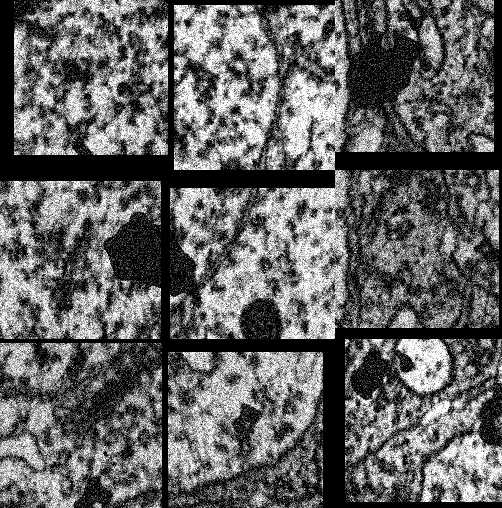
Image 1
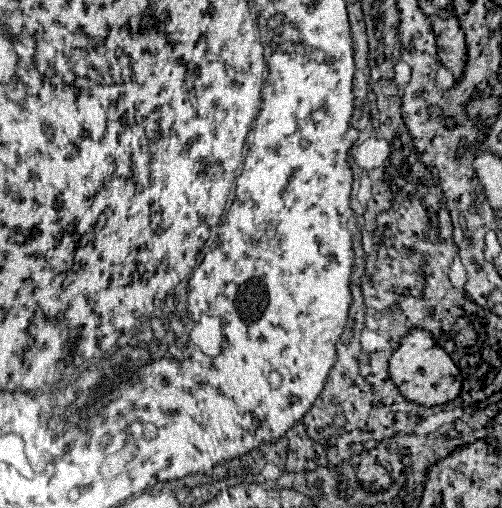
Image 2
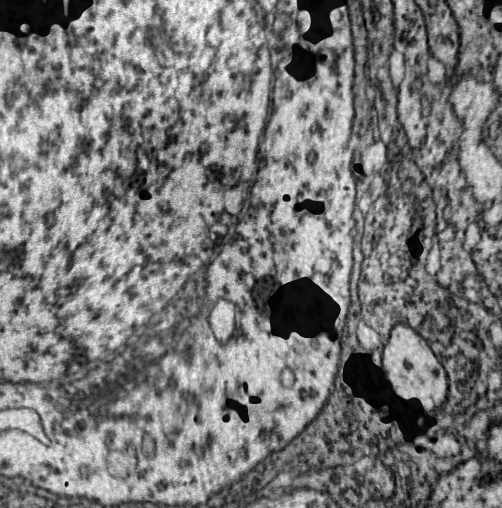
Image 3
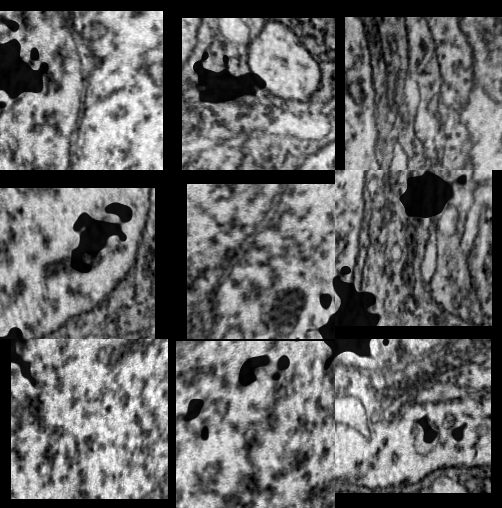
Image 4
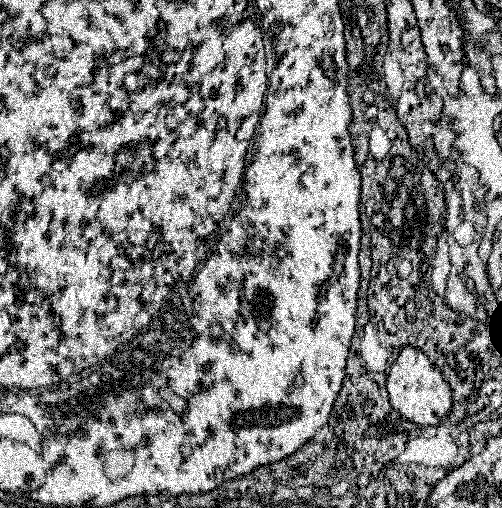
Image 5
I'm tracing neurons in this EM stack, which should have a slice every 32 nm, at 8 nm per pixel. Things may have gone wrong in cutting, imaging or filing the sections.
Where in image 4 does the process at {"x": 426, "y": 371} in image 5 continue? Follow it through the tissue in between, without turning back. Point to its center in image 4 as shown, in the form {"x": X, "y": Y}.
{"x": 282, "y": 65}

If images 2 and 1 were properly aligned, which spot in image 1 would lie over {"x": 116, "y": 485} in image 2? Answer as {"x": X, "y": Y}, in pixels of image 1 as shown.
{"x": 116, "y": 487}

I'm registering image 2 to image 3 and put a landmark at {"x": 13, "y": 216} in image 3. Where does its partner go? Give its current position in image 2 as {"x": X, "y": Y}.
{"x": 24, "y": 199}

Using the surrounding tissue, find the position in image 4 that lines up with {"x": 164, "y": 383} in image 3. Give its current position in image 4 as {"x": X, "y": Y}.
{"x": 463, "y": 381}

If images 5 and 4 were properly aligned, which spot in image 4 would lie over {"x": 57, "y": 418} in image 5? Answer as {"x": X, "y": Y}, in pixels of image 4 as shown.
{"x": 383, "y": 402}

